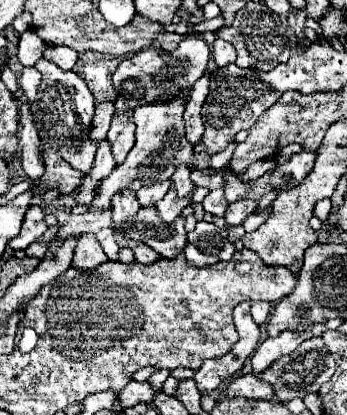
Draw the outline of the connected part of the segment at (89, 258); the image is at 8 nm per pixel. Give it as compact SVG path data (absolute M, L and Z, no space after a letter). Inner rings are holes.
M92 233L80 235L78 243L76 243L76 249L74 249L74 257L72 257L72 267L92 269L92 267L98 267L104 261L108 261L108 257L102 251L98 239Z

